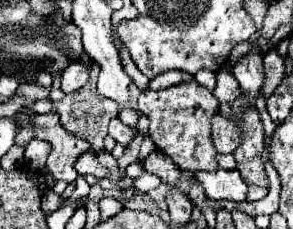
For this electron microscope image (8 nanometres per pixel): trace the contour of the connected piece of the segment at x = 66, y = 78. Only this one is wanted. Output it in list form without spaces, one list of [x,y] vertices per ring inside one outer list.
[[[71,61],[69,67],[61,73],[61,89],[65,93],[81,89],[89,81],[89,73],[93,69],[93,63],[83,63],[83,61]]]

